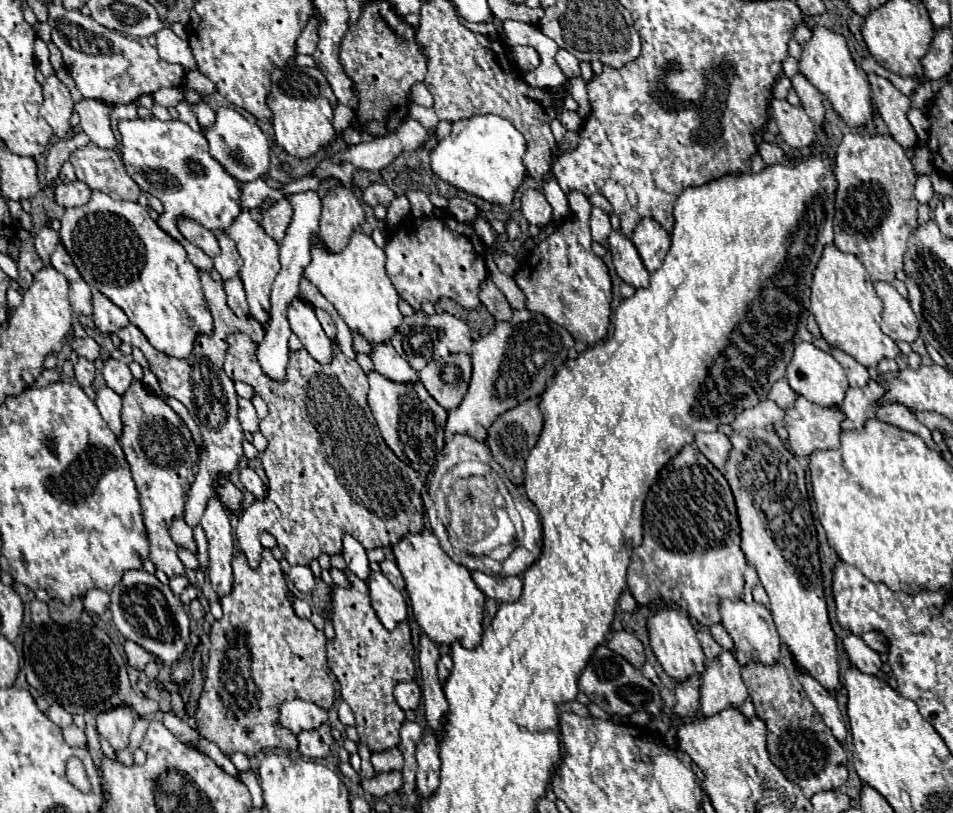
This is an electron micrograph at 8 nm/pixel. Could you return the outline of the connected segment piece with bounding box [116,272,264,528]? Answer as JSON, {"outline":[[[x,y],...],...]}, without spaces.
{"outline":[[[200,272],[200,280],[202,280],[202,290],[204,296],[210,304],[210,312],[214,316],[214,332],[210,336],[200,336],[196,340],[196,346],[190,354],[190,358],[186,360],[178,360],[172,356],[166,356],[162,352],[158,352],[156,348],[150,346],[150,342],[146,340],[146,336],[132,324],[120,328],[116,334],[122,342],[128,342],[136,348],[142,350],[142,354],[146,356],[150,370],[154,372],[154,376],[160,382],[160,388],[166,396],[180,400],[188,412],[192,416],[196,416],[196,424],[202,432],[204,438],[204,446],[199,449],[200,462],[198,464],[198,472],[195,482],[192,483],[190,494],[188,494],[188,502],[186,502],[186,524],[188,526],[196,526],[200,524],[200,518],[204,514],[204,508],[208,504],[208,500],[214,494],[214,480],[216,476],[228,476],[230,472],[234,472],[238,468],[238,462],[242,460],[244,452],[242,452],[242,442],[244,442],[244,434],[238,422],[238,404],[236,404],[236,390],[234,390],[234,382],[224,374],[224,354],[228,350],[228,342],[226,338],[232,332],[242,332],[246,336],[252,338],[252,342],[260,344],[264,338],[264,330],[262,326],[252,318],[238,318],[226,304],[226,292],[224,292],[224,282],[216,282],[210,278],[208,272]]]}

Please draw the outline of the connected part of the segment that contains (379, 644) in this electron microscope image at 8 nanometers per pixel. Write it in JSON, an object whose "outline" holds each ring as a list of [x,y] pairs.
{"outline":[[[350,570],[344,574],[352,582],[352,588],[332,588],[332,624],[336,636],[332,640],[326,640],[328,666],[340,682],[342,700],[354,712],[360,742],[364,742],[370,752],[386,752],[398,744],[398,732],[406,720],[404,710],[398,706],[392,690],[398,682],[414,680],[416,676],[410,628],[406,622],[402,622],[398,628],[394,628],[394,632],[386,630],[372,608],[368,584],[358,580]]]}

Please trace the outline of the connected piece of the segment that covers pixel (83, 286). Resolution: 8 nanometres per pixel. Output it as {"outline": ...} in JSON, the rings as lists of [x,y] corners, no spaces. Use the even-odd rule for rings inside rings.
{"outline":[[[82,278],[76,282],[70,282],[70,304],[76,314],[92,316],[92,292]]]}

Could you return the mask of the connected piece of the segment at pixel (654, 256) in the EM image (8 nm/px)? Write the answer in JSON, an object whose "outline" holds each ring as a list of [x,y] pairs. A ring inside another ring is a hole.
{"outline":[[[642,220],[636,226],[630,240],[636,246],[640,258],[650,274],[662,266],[662,260],[670,248],[670,236],[658,222]]]}

